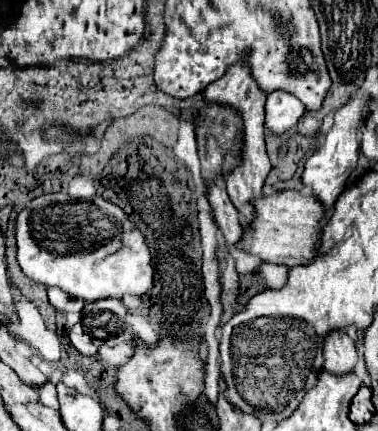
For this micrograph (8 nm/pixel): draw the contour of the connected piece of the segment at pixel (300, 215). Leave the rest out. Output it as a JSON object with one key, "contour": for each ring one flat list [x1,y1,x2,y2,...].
{"contour":[[279,191,261,199,255,199,251,205,255,209,253,221,249,221,243,229,239,243,233,249,243,251,247,255,257,255,265,263,277,265,303,265,313,259,317,249,317,233,325,219,325,209,313,195,303,195,299,191]]}

